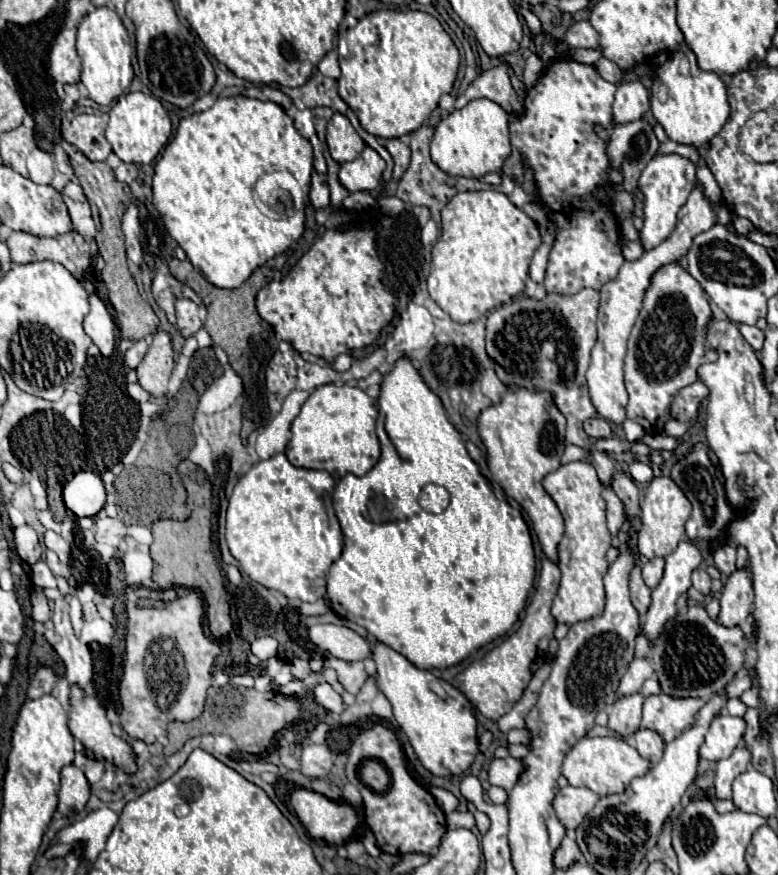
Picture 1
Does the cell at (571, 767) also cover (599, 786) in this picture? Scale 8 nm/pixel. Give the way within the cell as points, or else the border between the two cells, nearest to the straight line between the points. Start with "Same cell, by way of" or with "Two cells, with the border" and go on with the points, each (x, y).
Same cell, by way of (600, 774)

